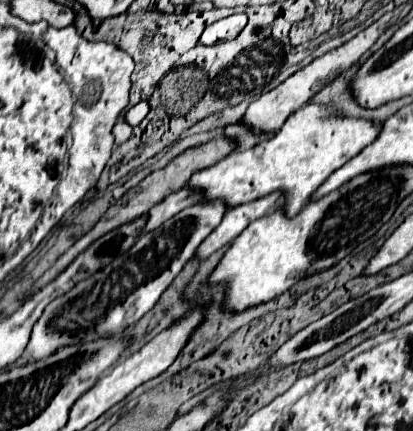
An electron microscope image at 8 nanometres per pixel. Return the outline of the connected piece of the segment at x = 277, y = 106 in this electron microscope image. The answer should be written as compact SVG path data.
M373 22L369 28L365 28L363 32L359 32L355 38L351 38L351 40L345 42L343 46L339 46L339 48L335 48L335 50L331 50L331 52L319 56L319 58L315 58L311 64L307 64L305 68L301 68L299 72L295 72L293 76L289 76L283 84L279 84L279 86L273 88L271 92L263 94L259 100L255 100L255 102L247 108L247 112L245 112L245 116L243 116L243 122L251 124L251 126L257 128L257 130L277 132L277 130L285 124L285 120L287 120L297 108L305 106L325 84L329 84L333 78L341 76L345 70L349 70L353 64L357 64L359 58L361 58L361 56L377 42L377 38L387 30L387 26L389 26L389 24Z

